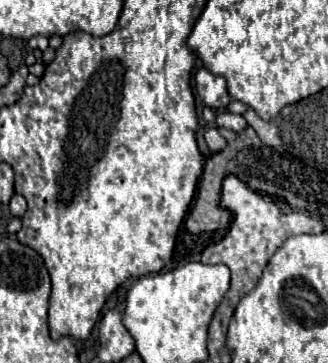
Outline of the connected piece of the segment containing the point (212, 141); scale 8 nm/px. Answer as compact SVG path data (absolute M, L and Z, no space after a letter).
M214 127L206 129L204 141L206 141L206 145L208 145L208 149L210 149L212 153L218 153L218 151L222 151L222 149L226 147L226 139L224 139L224 137L218 133L218 129L214 129Z

